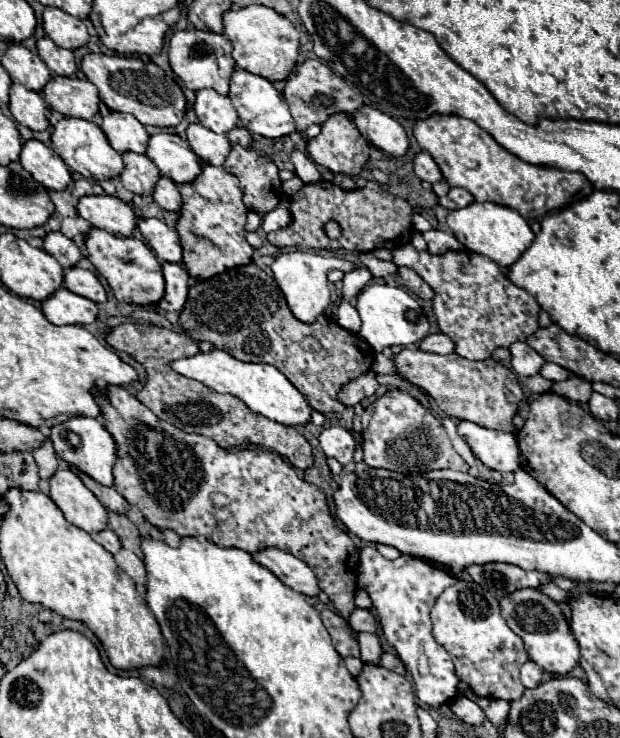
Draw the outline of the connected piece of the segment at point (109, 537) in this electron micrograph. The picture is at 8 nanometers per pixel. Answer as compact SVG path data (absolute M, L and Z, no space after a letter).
M105 528L103 532L95 532L95 534L93 534L93 540L99 542L103 548L107 548L111 554L117 554L119 548L121 548L119 536L117 536L111 528Z

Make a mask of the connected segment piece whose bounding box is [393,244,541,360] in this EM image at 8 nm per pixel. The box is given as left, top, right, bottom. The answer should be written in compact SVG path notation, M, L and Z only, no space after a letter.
M405 244L393 250L393 262L397 266L413 268L433 288L435 292L433 310L437 316L437 324L443 332L447 332L447 336L451 336L451 340L455 340L455 352L467 360L485 360L495 352L495 348L509 348L517 340L525 342L539 328L537 320L539 320L541 308L535 302L535 298L527 294L525 290L517 288L515 284L511 284L505 272L501 270L501 266L489 260L487 256L481 256L469 250L447 252L443 256L435 256L435 254L429 254L427 250L417 252L415 248L411 248L411 244Z

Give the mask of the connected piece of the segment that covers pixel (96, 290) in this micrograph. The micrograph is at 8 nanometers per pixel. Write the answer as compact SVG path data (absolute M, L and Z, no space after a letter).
M77 266L67 270L65 272L65 288L79 294L79 296L85 296L85 298L89 298L97 304L107 302L107 292L105 292L103 284L89 270L83 270L83 268L77 268Z

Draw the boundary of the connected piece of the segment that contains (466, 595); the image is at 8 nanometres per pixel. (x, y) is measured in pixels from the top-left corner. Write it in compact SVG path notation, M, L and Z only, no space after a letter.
M457 580L435 602L431 610L433 638L451 654L455 672L467 682L477 696L519 700L523 696L523 684L519 680L519 668L529 660L523 640L511 632L501 616L495 596L475 584L473 580Z

